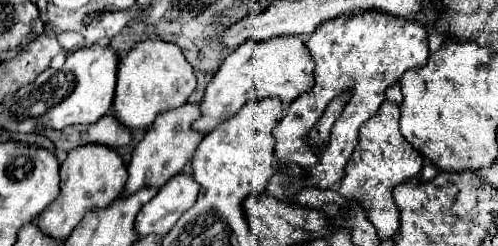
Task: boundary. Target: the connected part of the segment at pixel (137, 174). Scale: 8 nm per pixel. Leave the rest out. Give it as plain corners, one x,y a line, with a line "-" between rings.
185,103
181,109
177,107
175,111
165,111
163,115
157,115
155,123
147,129
145,137
133,149
133,157
127,167
129,179
123,189
123,195
131,195
131,193
139,191
143,185
163,187
167,183
167,179
171,179
183,171
185,163
191,161
197,145
203,139
203,135
199,135
193,129
193,123
195,123
195,119
199,119
199,115
201,115
199,103

